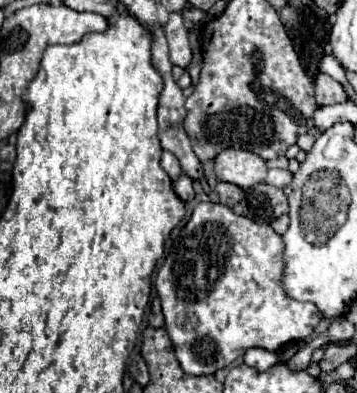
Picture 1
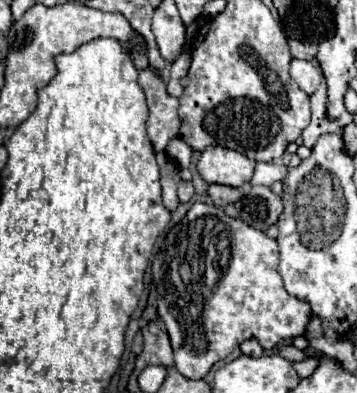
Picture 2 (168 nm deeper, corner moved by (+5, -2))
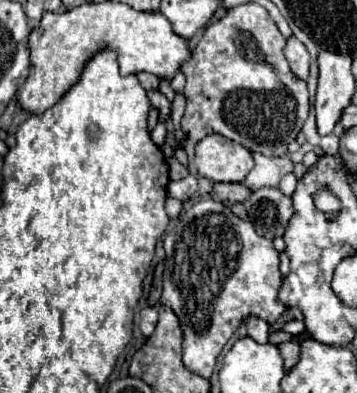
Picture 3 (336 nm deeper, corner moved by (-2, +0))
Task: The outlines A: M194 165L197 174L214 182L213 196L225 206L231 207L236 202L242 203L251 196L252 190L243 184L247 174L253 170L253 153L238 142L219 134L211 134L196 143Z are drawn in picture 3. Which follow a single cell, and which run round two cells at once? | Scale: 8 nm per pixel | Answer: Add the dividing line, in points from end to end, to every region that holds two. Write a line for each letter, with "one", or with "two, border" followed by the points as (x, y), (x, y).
A: two, border (242, 182), (228, 182), (214, 183)

